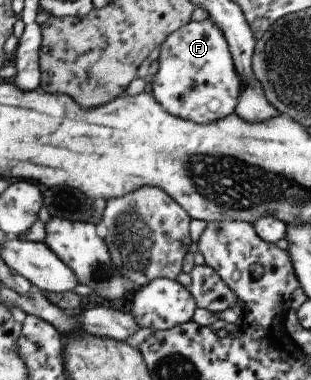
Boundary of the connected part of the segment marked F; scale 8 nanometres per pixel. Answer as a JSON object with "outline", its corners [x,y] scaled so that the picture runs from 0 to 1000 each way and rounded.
{"outline":[[[678,50],[614,53],[547,87],[514,118],[511,182],[492,197],[489,253],[550,300],[633,326],[698,321],[752,297],[781,229],[727,97]]]}

